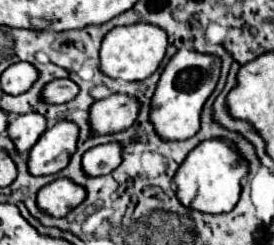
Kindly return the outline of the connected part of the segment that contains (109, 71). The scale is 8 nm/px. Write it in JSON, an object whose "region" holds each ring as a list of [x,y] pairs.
{"region":[[[135,23],[129,27],[115,27],[109,31],[101,45],[101,61],[99,69],[103,75],[111,79],[123,79],[123,81],[143,81],[151,73],[157,71],[159,63],[165,57],[167,49],[167,35],[163,29],[149,25],[149,23]]]}

